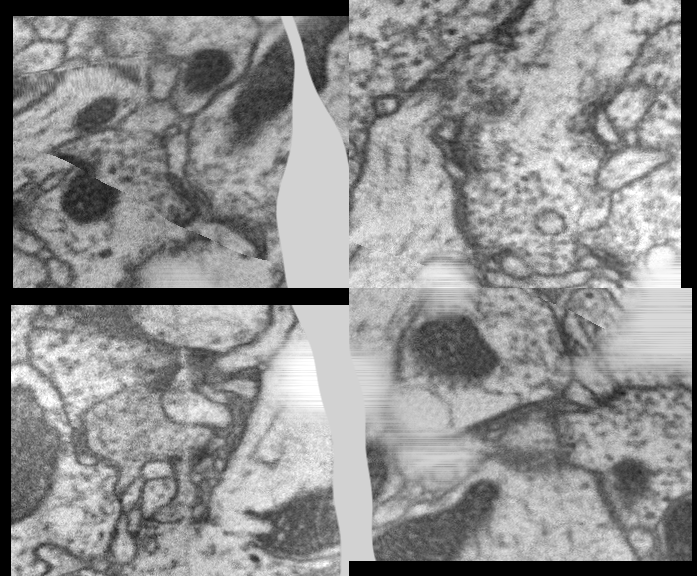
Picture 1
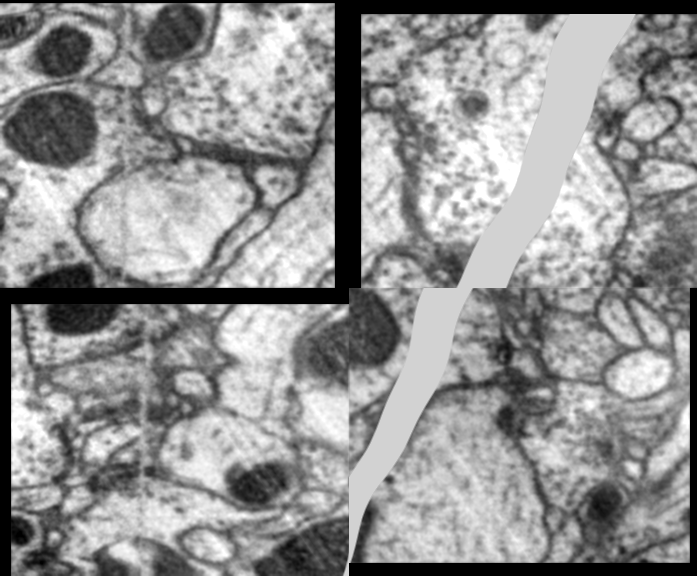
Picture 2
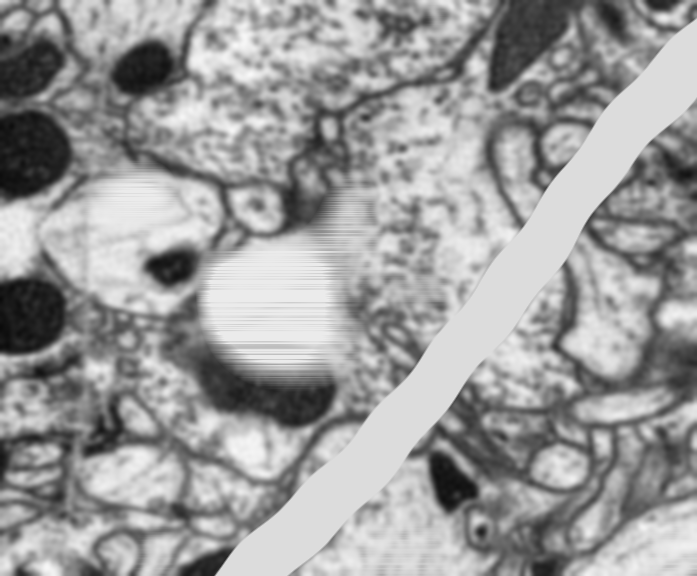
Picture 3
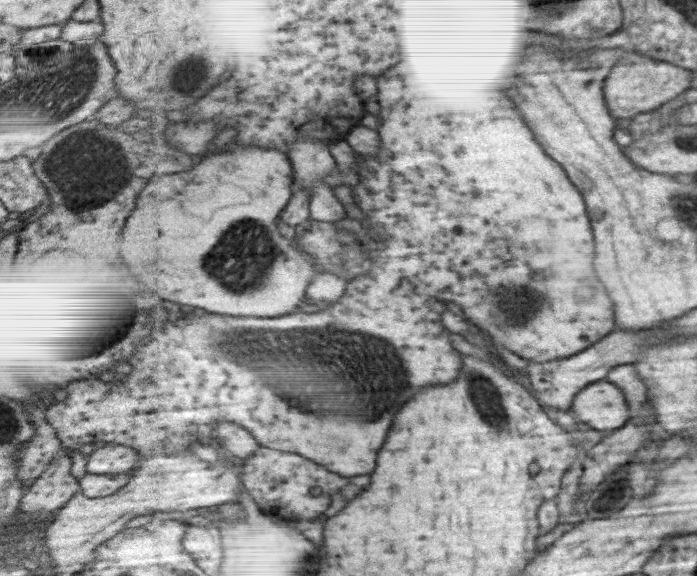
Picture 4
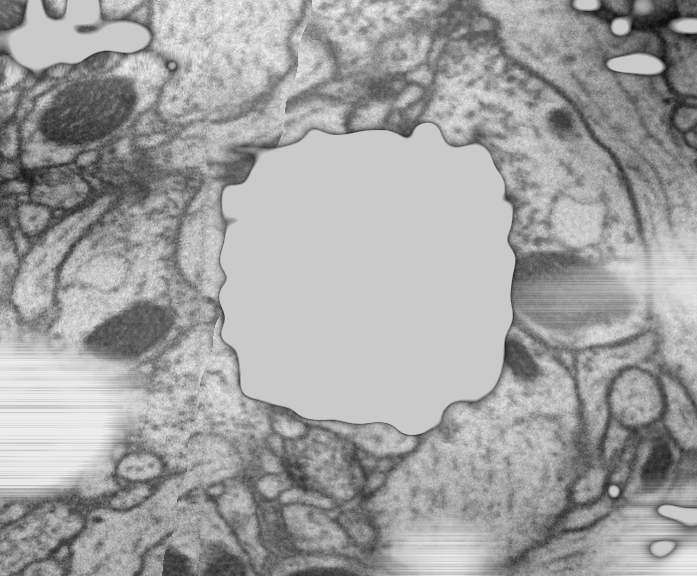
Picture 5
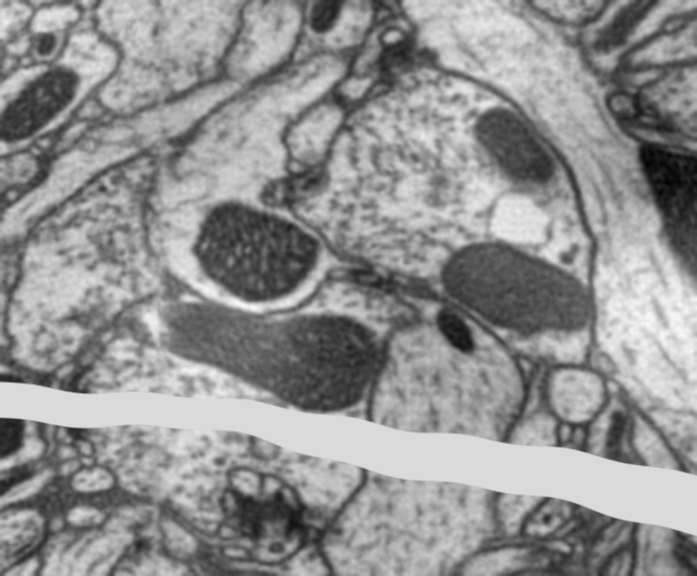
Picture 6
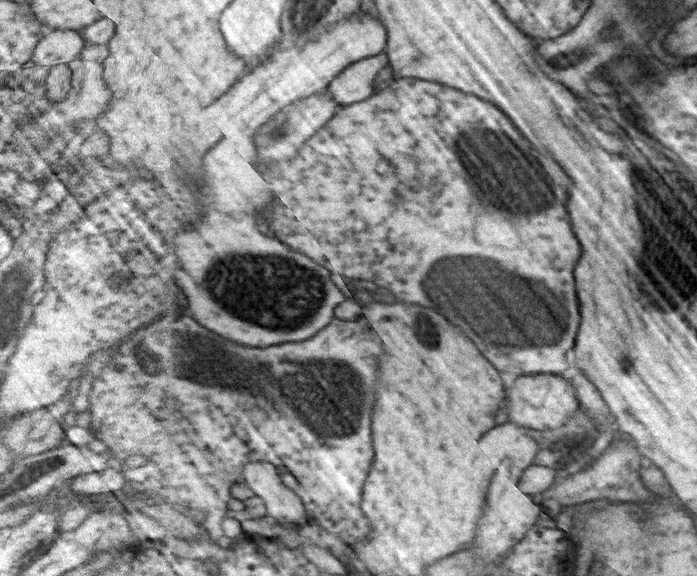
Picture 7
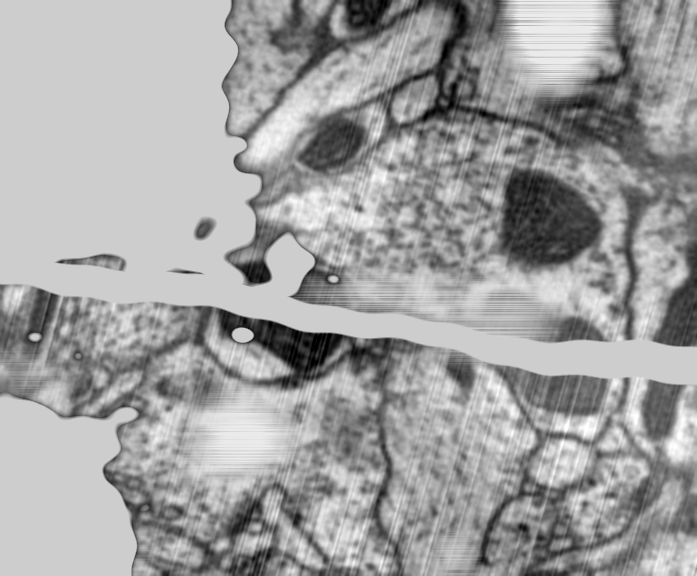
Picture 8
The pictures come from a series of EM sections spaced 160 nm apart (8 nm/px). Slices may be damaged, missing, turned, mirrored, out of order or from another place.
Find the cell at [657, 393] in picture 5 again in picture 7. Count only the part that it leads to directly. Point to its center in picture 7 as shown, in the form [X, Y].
[543, 403]

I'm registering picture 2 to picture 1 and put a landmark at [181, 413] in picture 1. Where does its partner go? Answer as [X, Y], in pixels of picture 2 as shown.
[140, 358]

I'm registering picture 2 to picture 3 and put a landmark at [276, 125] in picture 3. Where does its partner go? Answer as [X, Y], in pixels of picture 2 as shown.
[300, 86]

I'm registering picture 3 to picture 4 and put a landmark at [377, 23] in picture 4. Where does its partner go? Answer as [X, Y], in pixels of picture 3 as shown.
[335, 49]

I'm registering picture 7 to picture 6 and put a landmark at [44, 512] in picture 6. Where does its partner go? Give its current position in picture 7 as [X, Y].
[58, 513]

